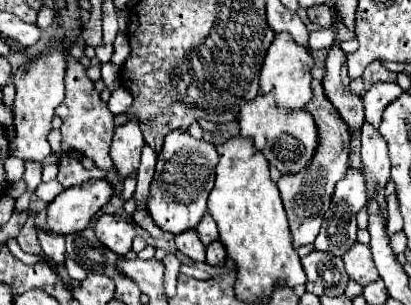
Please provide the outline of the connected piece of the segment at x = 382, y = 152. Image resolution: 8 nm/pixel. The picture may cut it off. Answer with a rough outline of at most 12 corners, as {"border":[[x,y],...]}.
{"border":[[362,126],[366,198],[376,198],[388,220],[384,190],[390,180],[388,144]]}

